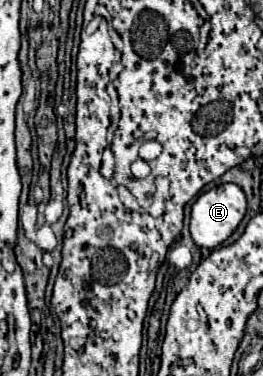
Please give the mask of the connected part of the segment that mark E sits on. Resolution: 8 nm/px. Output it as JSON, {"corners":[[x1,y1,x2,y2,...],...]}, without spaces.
{"corners":[[220,184,196,198,190,214,190,236,200,248,216,248,220,246,242,222,246,214,246,196,236,184]]}

